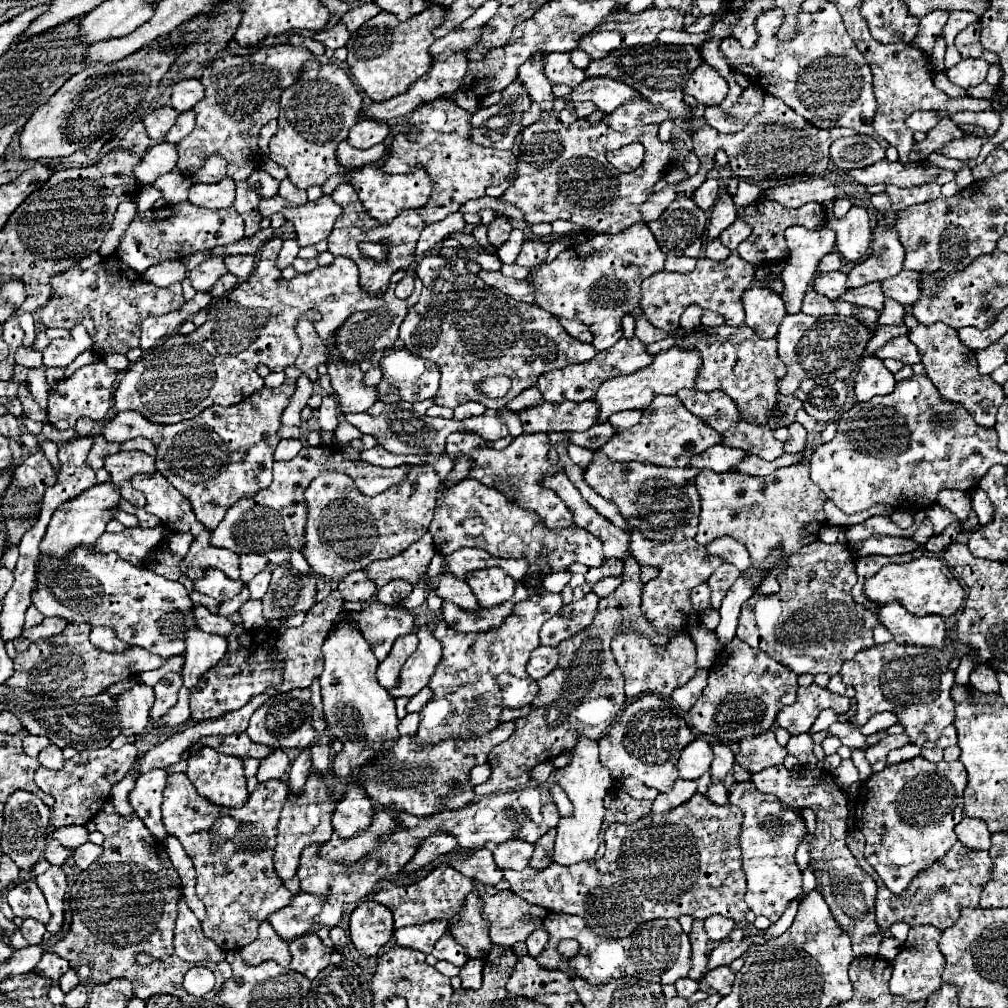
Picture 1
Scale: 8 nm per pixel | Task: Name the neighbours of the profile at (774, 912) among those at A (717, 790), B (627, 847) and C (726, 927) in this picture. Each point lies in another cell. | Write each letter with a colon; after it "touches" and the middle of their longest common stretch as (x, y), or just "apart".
A: touches (727, 794)
B: touches (741, 853)
C: apart

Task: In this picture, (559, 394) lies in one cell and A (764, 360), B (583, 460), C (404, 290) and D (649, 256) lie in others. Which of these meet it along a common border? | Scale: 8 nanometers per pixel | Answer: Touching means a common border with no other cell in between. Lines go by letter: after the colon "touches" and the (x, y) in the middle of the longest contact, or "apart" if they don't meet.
A: touches (639, 340)
B: apart
C: apart
D: touches (611, 346)

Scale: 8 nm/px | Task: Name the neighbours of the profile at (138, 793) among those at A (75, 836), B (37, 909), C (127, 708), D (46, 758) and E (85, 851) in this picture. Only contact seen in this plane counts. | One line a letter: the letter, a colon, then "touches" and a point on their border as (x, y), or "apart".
A: apart
B: apart
C: apart
D: apart
E: apart

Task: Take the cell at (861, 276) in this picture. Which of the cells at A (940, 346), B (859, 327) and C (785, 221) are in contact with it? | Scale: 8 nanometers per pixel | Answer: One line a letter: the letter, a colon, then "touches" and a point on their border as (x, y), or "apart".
A: apart
B: apart
C: apart

